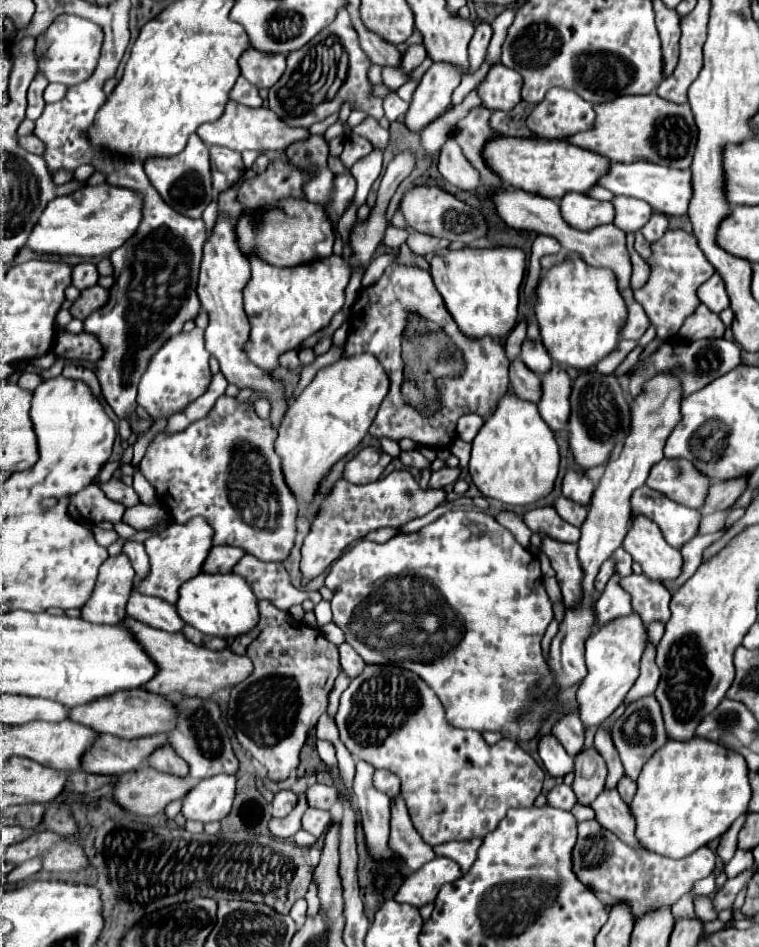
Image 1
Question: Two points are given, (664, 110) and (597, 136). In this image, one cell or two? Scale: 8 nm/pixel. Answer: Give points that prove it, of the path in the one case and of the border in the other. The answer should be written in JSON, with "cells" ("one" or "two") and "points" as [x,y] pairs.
{"cells":"one","points":[[631,125]]}

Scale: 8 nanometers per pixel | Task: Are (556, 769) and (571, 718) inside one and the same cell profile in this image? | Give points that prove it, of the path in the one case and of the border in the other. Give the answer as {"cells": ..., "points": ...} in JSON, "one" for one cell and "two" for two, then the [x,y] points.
{"cells":"two","points":[[552,734],[562,743],[564,749],[574,757]]}

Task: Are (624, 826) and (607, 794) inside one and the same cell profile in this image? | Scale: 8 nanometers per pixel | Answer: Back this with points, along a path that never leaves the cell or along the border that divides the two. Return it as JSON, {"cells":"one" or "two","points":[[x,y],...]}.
{"cells":"one","points":[[612,821]]}

